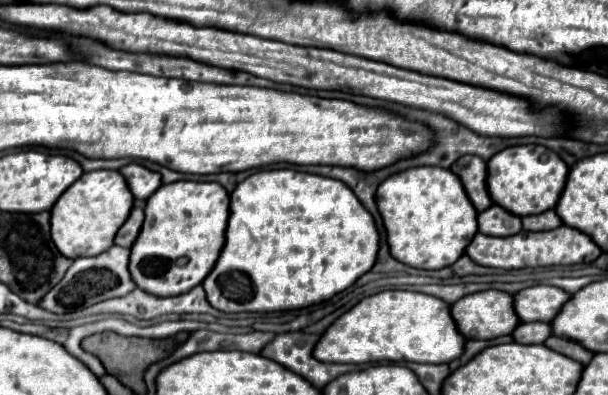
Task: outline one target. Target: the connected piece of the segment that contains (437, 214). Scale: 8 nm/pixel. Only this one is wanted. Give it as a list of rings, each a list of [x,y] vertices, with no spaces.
[[[413,167],[387,177],[377,189],[377,207],[387,229],[391,255],[417,269],[453,265],[477,233],[477,211],[461,181],[443,167]]]

